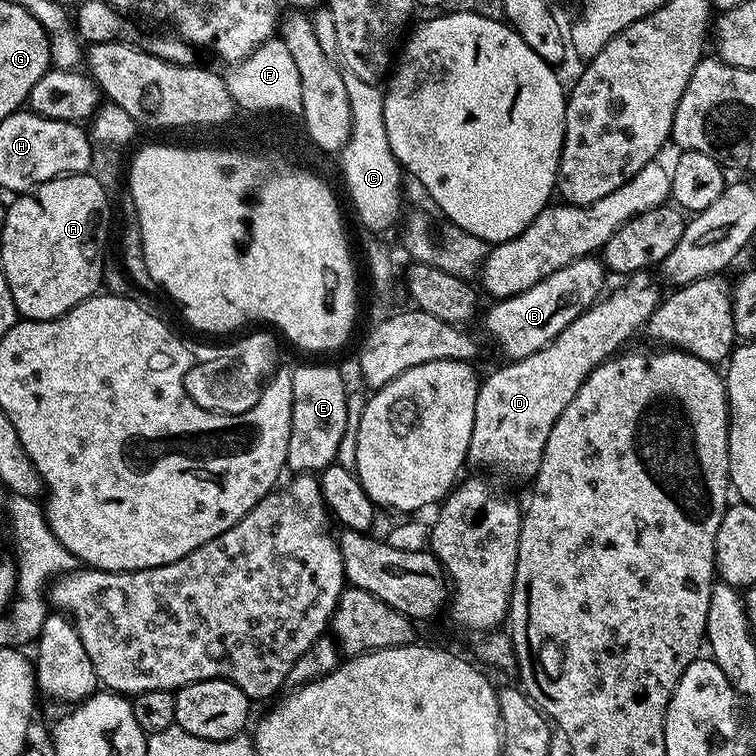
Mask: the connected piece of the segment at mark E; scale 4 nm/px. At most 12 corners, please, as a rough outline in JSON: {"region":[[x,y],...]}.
{"region":[[336,368],[291,369],[287,467],[319,474],[347,432]]}

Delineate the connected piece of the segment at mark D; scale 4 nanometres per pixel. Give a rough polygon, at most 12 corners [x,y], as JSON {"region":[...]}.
{"region":[[633,272],[483,377],[467,463],[525,481],[598,365],[660,305]]}

